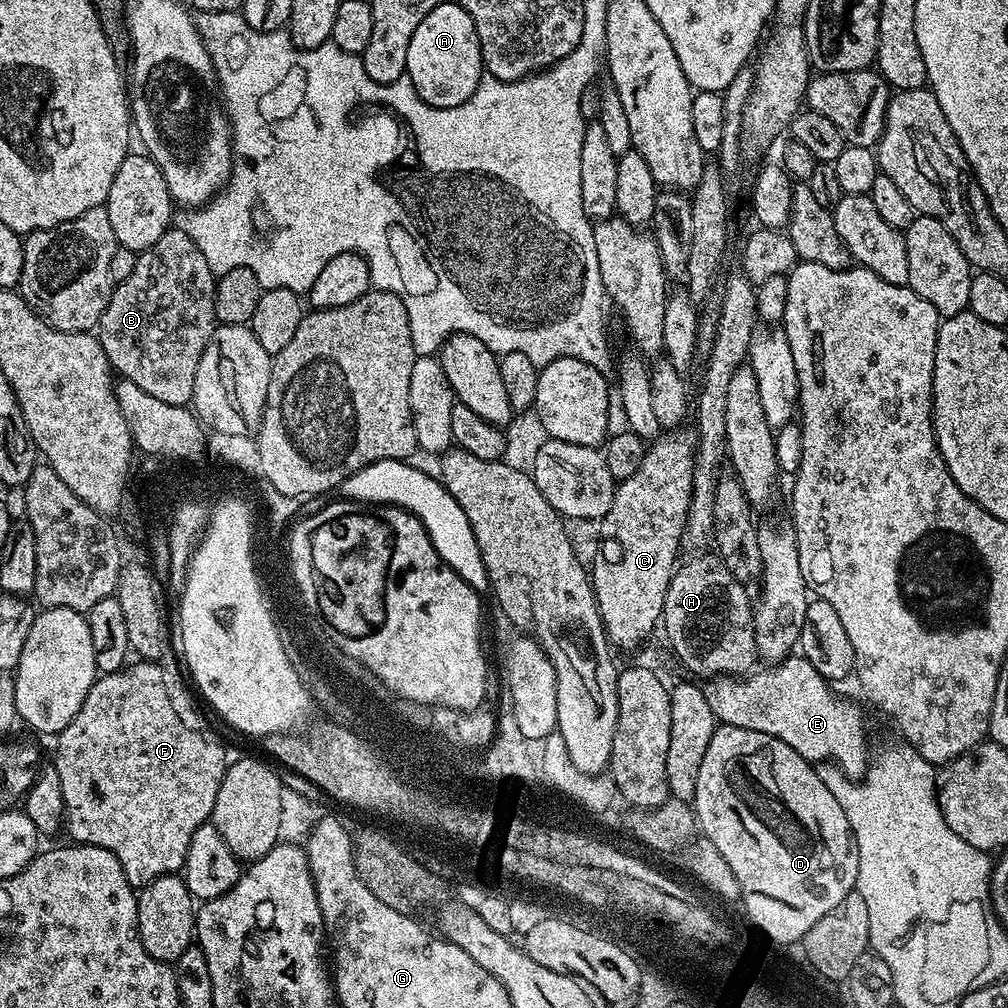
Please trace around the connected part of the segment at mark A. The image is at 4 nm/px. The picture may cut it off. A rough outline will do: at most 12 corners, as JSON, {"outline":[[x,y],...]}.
{"outline":[[434,6],[404,70],[422,102],[462,106],[486,72],[474,18]]}

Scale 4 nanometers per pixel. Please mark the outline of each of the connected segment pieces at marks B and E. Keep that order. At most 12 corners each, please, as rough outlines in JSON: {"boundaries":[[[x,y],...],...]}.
{"boundaries":[[[179,226],[98,325],[108,363],[191,405],[217,279]],[[802,654],[703,681],[720,724],[853,778],[864,712]]]}

